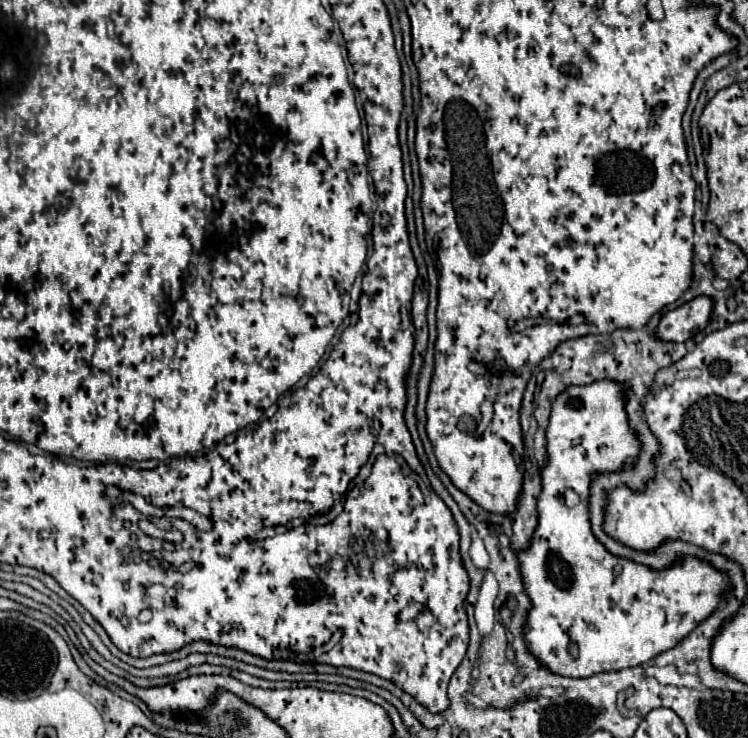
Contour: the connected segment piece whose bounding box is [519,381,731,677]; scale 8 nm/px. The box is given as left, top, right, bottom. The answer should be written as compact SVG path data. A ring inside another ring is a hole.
M593 381L591 385L581 385L581 387L571 385L561 395L557 395L557 399L553 401L551 419L549 419L549 427L547 427L547 455L549 455L549 459L547 459L547 465L541 473L543 489L541 489L541 495L537 501L539 525L535 529L535 535L533 535L529 549L519 553L523 583L525 583L527 595L533 601L533 607L527 615L527 625L525 625L527 647L553 673L565 675L565 677L591 677L591 675L597 675L601 671L621 671L621 669L637 667L637 665L651 661L659 653L665 653L667 649L673 649L675 645L679 645L679 641L683 641L683 637L687 637L687 633L691 633L691 629L695 629L695 625L699 625L699 621L703 621L703 617L709 617L719 607L719 601L723 601L723 593L727 593L727 589L731 589L727 571L721 571L703 559L695 561L695 557L683 557L683 561L675 561L675 565L671 565L671 569L657 571L657 569L647 569L647 565L635 565L635 561L631 561L631 559L615 557L613 553L607 553L607 549L603 549L603 545L599 545L599 541L595 541L595 535L591 533L591 525L589 525L589 517L587 517L587 493L589 493L591 477L595 477L595 473L617 473L619 469L631 467L641 453L641 439L639 439L637 431L633 431L629 427L625 405L627 405L627 389L623 389L623 385L619 385L619 381ZM567 489L573 489L581 497L579 505L575 505L575 507L565 505L563 495Z

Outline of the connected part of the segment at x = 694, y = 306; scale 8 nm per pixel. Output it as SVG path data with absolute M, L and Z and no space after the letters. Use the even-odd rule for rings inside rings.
M695 297L693 301L669 311L657 327L657 337L679 343L697 335L707 327L713 309L711 301L711 297Z

